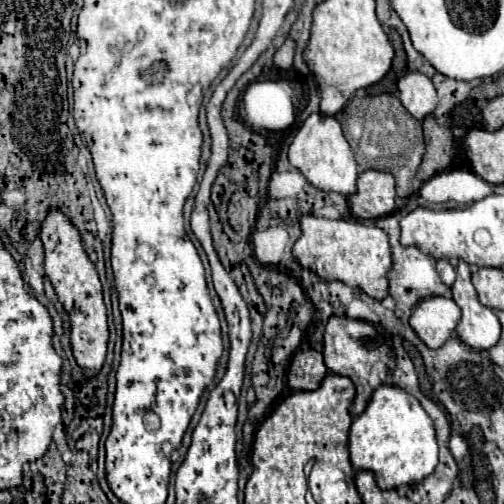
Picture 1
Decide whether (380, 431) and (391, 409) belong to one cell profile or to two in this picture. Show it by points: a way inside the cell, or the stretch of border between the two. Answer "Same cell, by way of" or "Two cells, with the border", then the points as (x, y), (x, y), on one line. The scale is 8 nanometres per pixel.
Same cell, by way of (385, 420)

